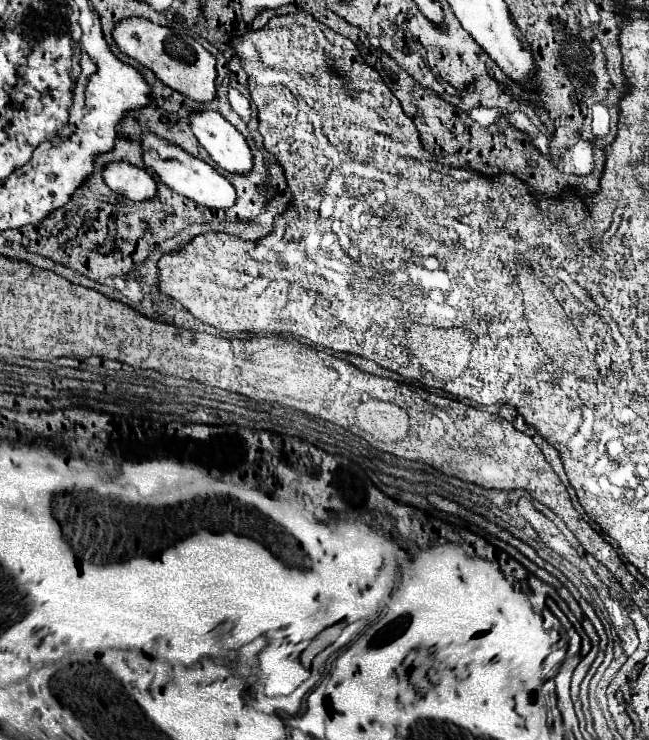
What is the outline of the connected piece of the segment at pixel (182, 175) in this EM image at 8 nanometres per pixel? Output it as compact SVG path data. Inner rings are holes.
M145 133L141 147L143 147L145 169L149 173L157 175L175 193L179 193L179 195L183 195L183 197L187 197L203 207L209 207L209 209L229 209L235 205L237 195L235 195L233 185L223 175L219 175L211 165L207 165L205 161L189 155L187 151L183 151L175 145L169 145L167 141L161 141L153 133Z

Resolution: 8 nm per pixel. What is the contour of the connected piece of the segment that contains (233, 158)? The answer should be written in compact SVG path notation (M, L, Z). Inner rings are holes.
M193 113L191 129L211 159L227 173L247 175L253 169L253 153L245 137L219 113Z

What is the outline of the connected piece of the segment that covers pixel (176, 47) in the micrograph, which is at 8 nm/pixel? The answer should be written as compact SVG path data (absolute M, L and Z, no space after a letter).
M129 17L115 25L113 39L119 45L119 49L139 61L143 67L151 69L155 77L165 83L167 87L173 87L175 91L183 93L185 97L197 101L197 103L209 103L215 99L215 77L217 77L217 59L211 55L199 41L185 33L177 33L169 27L155 25L141 17Z

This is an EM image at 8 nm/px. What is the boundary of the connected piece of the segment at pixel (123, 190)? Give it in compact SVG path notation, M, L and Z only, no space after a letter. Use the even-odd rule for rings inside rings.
M109 163L103 179L115 193L131 201L147 201L157 195L157 181L143 167L131 163Z

